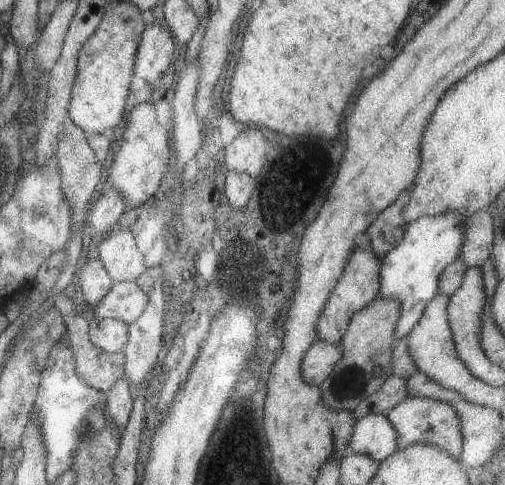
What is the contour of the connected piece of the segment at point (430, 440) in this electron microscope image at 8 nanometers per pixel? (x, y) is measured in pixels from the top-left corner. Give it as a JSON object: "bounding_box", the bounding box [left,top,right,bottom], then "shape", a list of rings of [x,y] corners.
{"bounding_box":[388,397,460,459],"shape":[[[406,397],[396,409],[388,411],[388,423],[392,425],[394,433],[396,433],[396,451],[402,451],[414,443],[426,443],[428,447],[436,445],[440,451],[450,453],[450,457],[458,459],[458,451],[460,451],[460,431],[458,431],[458,419],[454,415],[454,411],[440,401],[430,401],[430,399],[412,399]]]}

